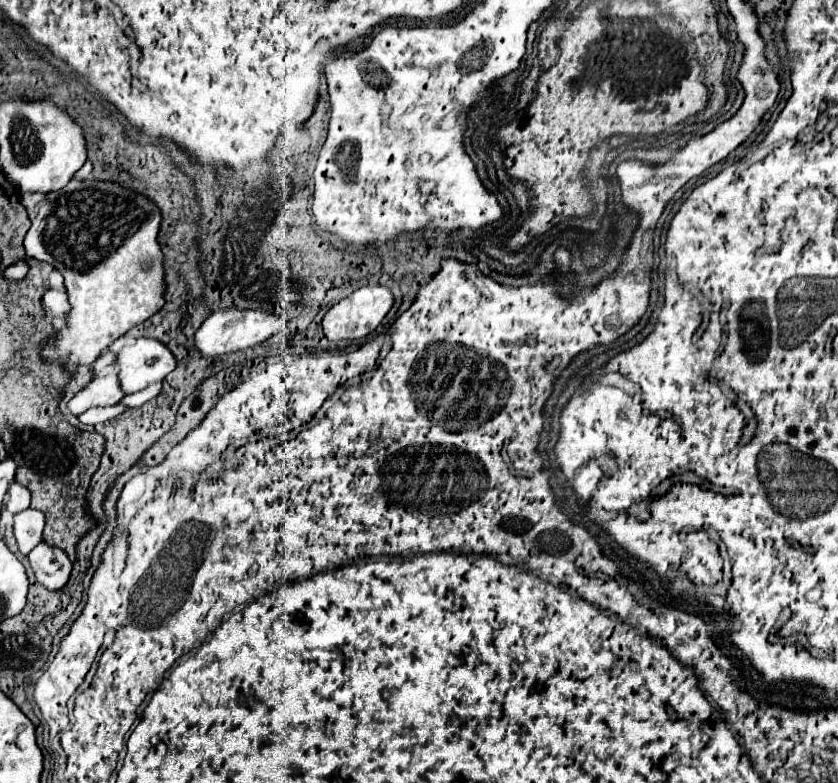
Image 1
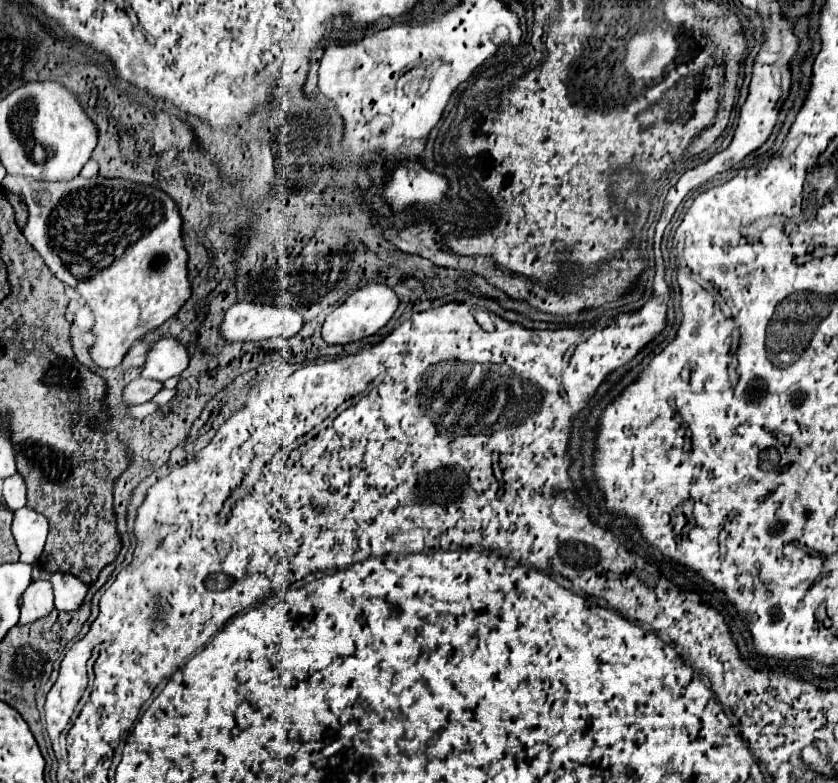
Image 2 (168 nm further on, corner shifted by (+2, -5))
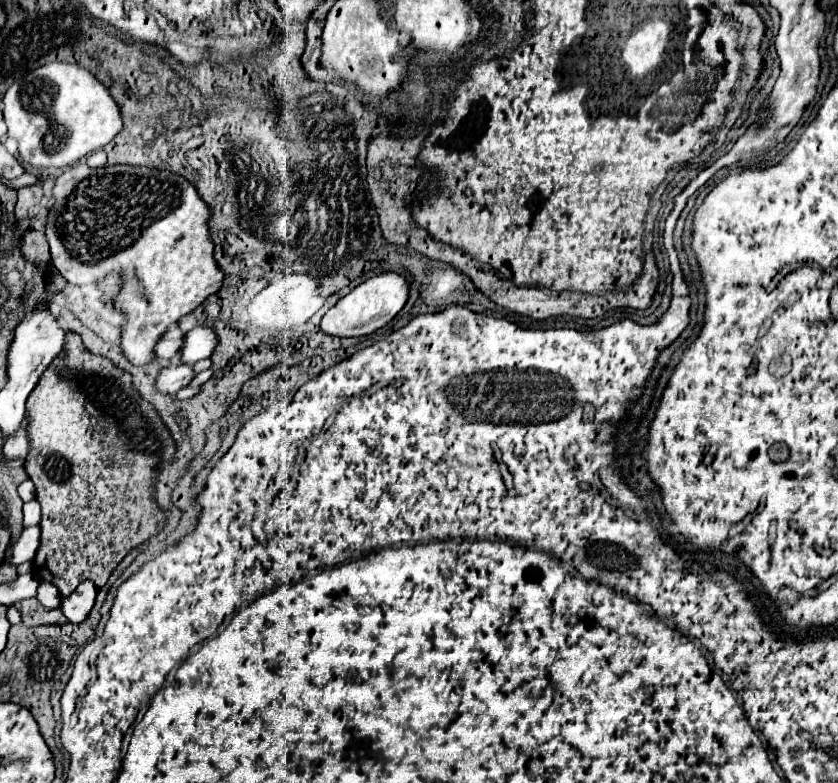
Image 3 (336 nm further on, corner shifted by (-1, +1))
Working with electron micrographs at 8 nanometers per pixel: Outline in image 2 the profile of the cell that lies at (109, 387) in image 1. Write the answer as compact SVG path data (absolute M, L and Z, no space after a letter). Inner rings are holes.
M135 378L133 382L129 382L123 390L123 402L127 406L135 406L135 404L143 404L147 400L151 400L159 390L163 388L161 382L157 380L145 380L145 378Z

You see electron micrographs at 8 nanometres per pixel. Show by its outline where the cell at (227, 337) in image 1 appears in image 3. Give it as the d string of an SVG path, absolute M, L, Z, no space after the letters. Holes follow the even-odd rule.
M304 272L286 274L284 278L272 282L268 288L264 288L260 294L256 294L252 304L248 306L248 312L254 320L254 324L262 326L262 328L286 330L292 326L300 326L314 312L318 312L322 308L322 304L326 302L326 298L320 294L318 288L320 288L320 282L316 278L312 278L310 274L304 274Z

